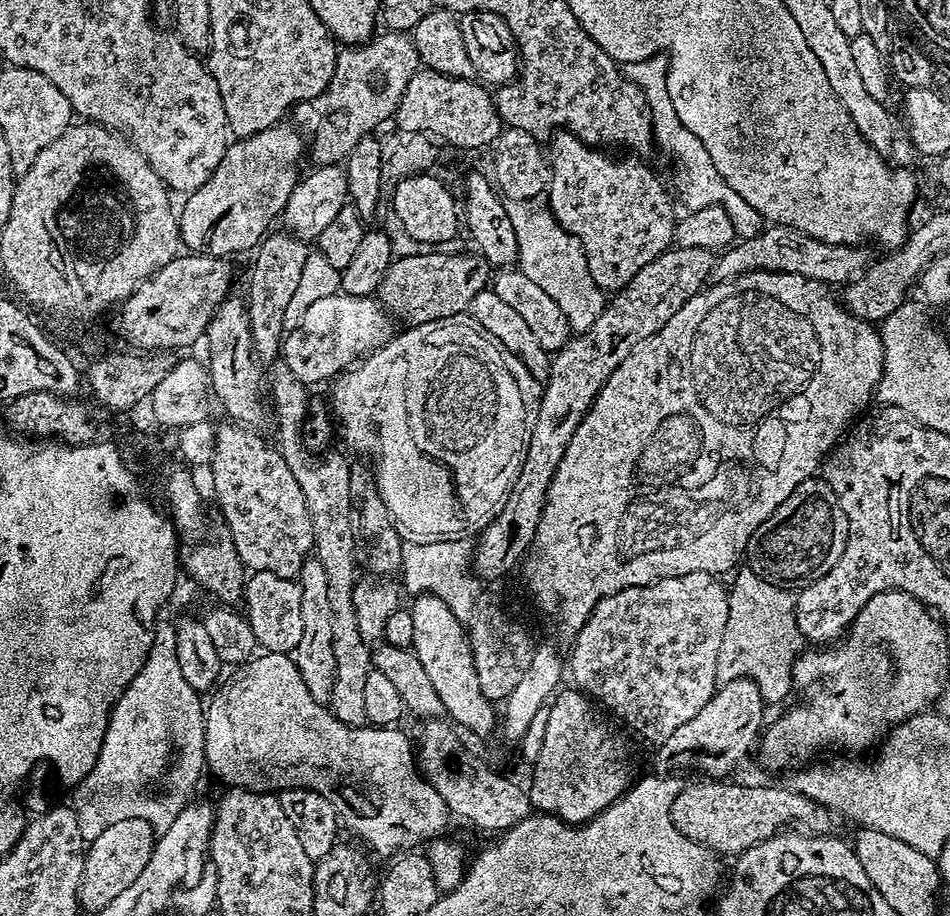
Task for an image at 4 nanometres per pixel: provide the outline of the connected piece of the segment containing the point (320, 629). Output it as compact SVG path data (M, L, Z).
M314 558L305 560L298 577L302 606L302 638L294 653L296 669L306 690L319 702L327 701L334 686L334 648L330 638L330 606L326 603L326 572Z

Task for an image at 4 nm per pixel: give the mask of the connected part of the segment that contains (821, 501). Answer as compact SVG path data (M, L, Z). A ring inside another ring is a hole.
M813 478L802 482L794 494L754 530L748 543L746 566L772 586L799 590L818 582L818 578L838 562L847 537L848 520L836 505L836 495L824 479Z

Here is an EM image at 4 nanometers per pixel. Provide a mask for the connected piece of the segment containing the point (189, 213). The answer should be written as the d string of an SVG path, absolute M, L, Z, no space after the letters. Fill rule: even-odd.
M281 122L273 127L262 130L261 132L255 132L253 136L245 136L243 138L236 138L231 141L226 150L226 154L222 158L222 162L218 162L218 166L214 170L214 174L210 174L210 178L206 183L201 186L198 190L187 193L186 199L188 200L184 204L184 209L179 209L178 212L178 223L180 225L180 238L183 247L187 249L189 253L192 254L203 254L205 256L214 256L217 258L232 258L235 252L248 252L251 253L253 249L259 245L260 241L264 239L265 236L269 235L272 223L277 223L278 217L283 213L286 202L290 198L290 194L294 190L298 179L298 171L296 172L296 163L300 160L300 155L305 155L306 144L300 141L301 133L297 131L295 127L287 128L287 123Z

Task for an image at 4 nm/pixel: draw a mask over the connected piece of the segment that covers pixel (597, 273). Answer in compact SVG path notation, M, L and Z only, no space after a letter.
M557 131L546 148L550 169L546 185L546 203L557 224L584 249L584 261L590 278L601 292L615 294L624 288L644 266L673 247L677 217L672 216L672 200L664 184L644 164L636 160L615 160L615 155L599 147L584 144L572 132Z

